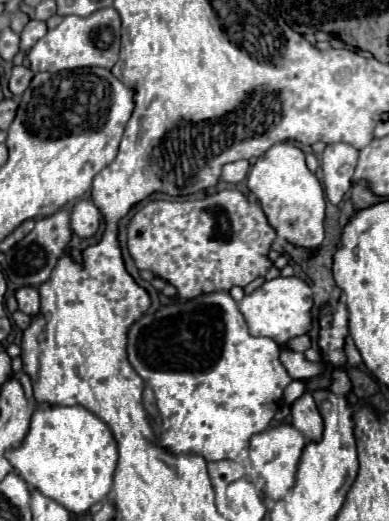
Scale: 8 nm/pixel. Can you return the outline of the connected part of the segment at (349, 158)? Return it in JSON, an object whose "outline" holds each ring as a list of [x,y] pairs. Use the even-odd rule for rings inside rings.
{"outline":[[[331,144],[325,148],[321,158],[325,196],[331,204],[339,204],[351,190],[351,178],[357,164],[359,152],[349,144]]]}

